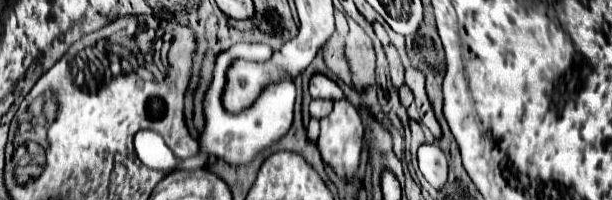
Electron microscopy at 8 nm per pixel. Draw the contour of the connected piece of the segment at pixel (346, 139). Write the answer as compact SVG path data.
M335 101L335 109L321 119L321 135L319 135L319 151L323 161L341 177L347 181L353 181L359 161L361 161L361 149L363 149L363 135L365 127L361 121L359 111L349 101Z

